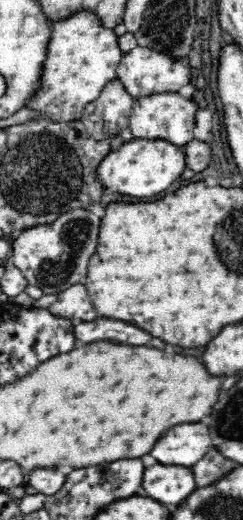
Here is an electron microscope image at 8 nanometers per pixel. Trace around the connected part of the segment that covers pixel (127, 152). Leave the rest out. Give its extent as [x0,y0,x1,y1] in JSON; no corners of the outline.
[96,138,184,197]

